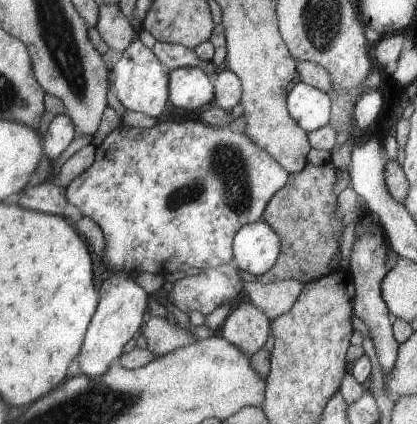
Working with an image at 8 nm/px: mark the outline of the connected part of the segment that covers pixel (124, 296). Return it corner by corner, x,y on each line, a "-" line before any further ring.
111,274
100,286
100,290
101,302
78,354
80,372
90,378
101,376
111,364
117,363
126,342
139,334
148,302
148,294
126,275

